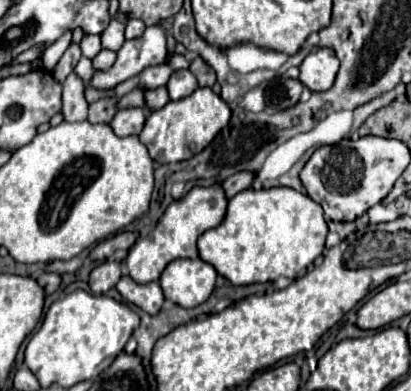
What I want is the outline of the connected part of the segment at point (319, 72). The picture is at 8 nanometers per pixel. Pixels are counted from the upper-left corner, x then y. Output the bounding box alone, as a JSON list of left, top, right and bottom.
[300,48,338,92]

